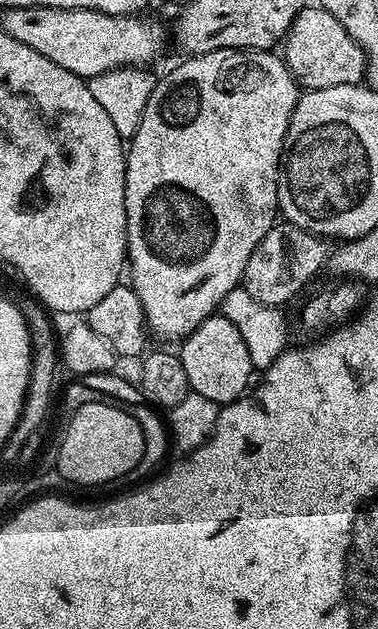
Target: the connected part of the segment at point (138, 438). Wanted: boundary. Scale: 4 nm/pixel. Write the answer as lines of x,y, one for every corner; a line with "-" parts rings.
89,403
70,415
71,423
58,443
57,470
79,486
99,486
123,478
143,460
143,433
133,416
122,405

